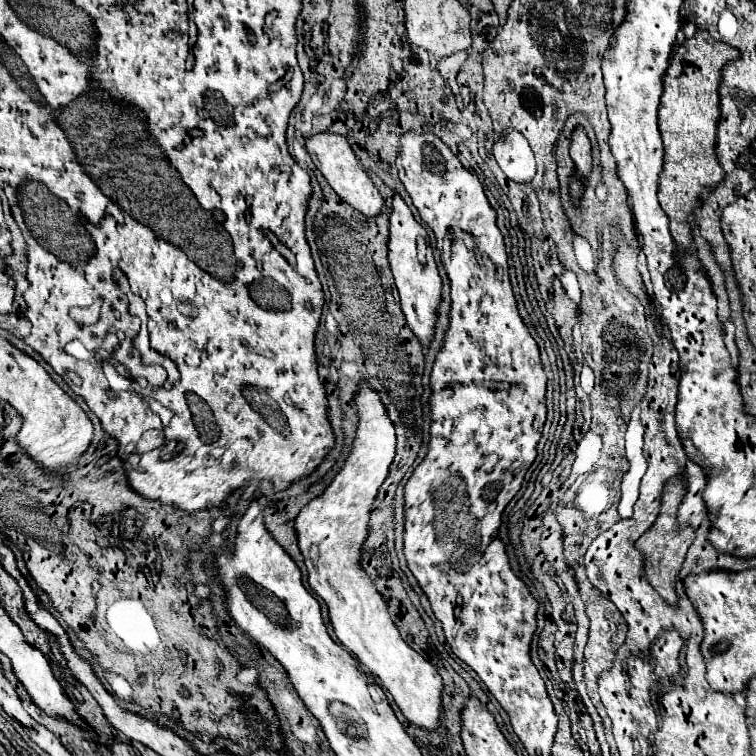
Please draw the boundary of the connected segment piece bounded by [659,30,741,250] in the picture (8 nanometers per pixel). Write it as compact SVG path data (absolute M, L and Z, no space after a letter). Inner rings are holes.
M707 30L695 32L671 58L665 74L665 92L659 106L659 130L665 146L665 162L659 178L659 202L669 214L671 234L681 250L693 250L693 236L687 216L699 206L701 196L723 180L723 170L715 158L715 136L719 122L717 86L727 62L739 58L739 50L709 36Z

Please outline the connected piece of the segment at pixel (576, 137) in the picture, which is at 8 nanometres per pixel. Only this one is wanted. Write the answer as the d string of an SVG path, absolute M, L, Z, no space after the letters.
M581 128L573 132L569 154L577 166L577 176L587 176L591 172L591 144Z

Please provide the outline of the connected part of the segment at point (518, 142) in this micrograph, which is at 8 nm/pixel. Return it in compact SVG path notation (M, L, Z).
M507 128L501 136L497 136L493 144L493 156L507 178L515 182L529 182L535 176L533 152L519 130Z

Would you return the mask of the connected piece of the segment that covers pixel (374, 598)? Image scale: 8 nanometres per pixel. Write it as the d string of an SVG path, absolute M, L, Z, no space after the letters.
M367 382L353 398L353 404L361 418L353 452L329 488L299 512L295 520L297 540L309 572L309 586L327 602L329 618L339 642L381 678L383 688L391 692L407 720L433 730L441 724L441 676L429 658L405 644L391 620L387 600L361 568L361 550L367 540L371 504L379 486L385 482L395 456L395 428L379 394L369 388Z

